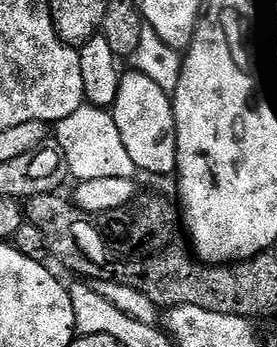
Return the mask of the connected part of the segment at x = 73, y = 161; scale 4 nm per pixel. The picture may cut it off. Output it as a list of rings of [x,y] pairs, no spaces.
[[[85,104],[78,108],[78,112],[70,112],[66,120],[55,123],[54,142],[66,156],[69,175],[76,182],[114,176],[131,179],[137,177],[134,160],[130,160],[130,152],[126,152],[126,144],[122,144],[122,136],[118,133],[118,124],[114,124],[107,109]]]

